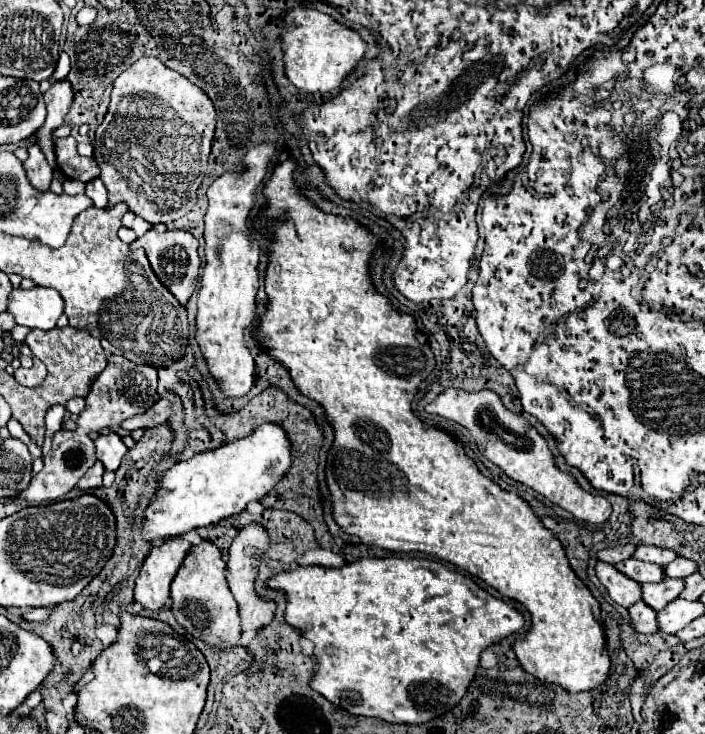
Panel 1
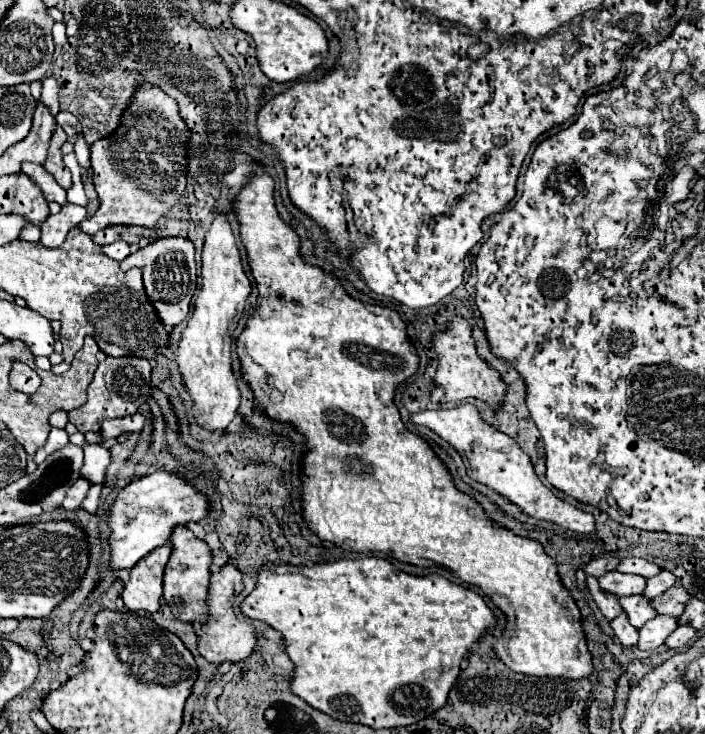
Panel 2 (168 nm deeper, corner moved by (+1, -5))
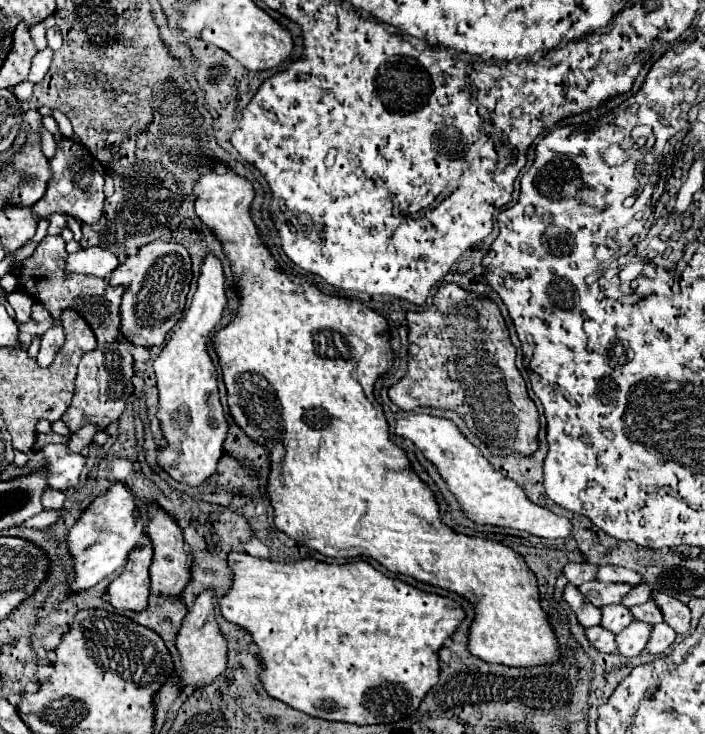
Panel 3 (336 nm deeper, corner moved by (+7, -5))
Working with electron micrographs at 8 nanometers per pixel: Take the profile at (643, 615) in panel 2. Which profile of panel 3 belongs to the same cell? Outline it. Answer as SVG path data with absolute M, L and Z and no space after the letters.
M609 604L609 606L603 606L601 608L603 612L603 620L601 620L601 626L603 628L609 628L611 632L621 632L625 626L629 626L633 622L633 614L627 606L623 604Z

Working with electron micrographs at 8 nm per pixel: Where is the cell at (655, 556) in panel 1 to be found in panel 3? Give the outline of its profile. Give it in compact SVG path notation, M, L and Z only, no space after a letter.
M599 566L597 580L601 580L601 582L627 582L627 584L635 586L643 580L643 576L631 568L623 568L623 566Z

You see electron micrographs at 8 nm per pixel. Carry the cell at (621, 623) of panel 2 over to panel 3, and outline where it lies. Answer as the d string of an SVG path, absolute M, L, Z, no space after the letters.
M595 626L595 628L587 628L587 638L595 644L597 650L601 652L617 652L617 640L615 640L615 634L609 632L607 628L603 626Z

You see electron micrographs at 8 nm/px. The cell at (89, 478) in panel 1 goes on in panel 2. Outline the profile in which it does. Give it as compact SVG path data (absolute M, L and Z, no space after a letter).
M79 478L79 480L69 488L69 492L67 492L67 496L65 496L65 500L63 500L61 506L65 506L67 510L75 510L75 508L81 504L81 500L85 498L87 490L89 490L89 482L87 482L85 478Z

